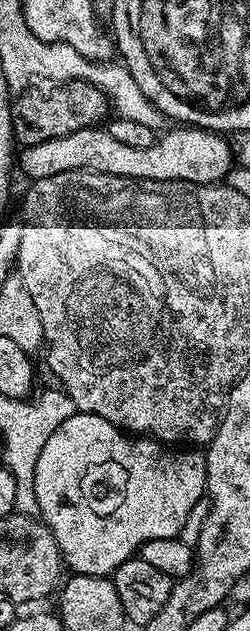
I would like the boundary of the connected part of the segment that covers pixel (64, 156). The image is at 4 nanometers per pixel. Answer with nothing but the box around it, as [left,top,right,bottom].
[19,125,234,184]

